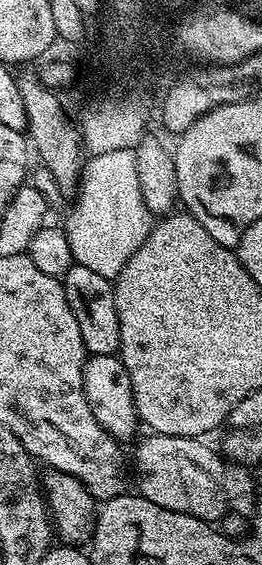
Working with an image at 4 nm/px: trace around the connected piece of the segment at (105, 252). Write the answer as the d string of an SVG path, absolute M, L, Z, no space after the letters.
M134 150L105 152L86 163L77 187L79 199L65 221L69 246L76 263L112 280L118 278L125 264L149 236L153 216L141 200L137 184L137 160Z

